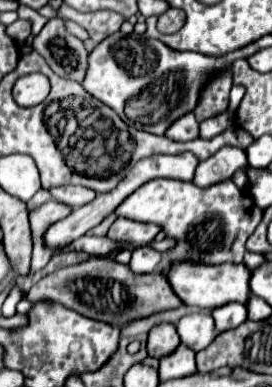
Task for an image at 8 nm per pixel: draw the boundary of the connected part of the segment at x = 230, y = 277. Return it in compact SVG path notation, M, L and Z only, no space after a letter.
M175 263L167 273L173 291L183 299L185 305L195 305L201 309L215 309L227 303L247 303L251 297L251 269L243 263L223 263L223 265L191 265L191 263Z

